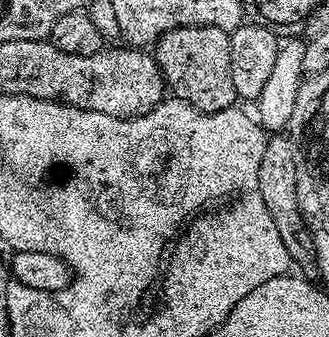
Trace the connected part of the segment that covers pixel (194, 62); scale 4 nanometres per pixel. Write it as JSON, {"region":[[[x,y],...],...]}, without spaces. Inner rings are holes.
{"region":[[[183,25],[166,31],[154,42],[154,56],[165,86],[177,101],[184,101],[203,113],[231,109],[238,98],[230,76],[229,30],[213,25]]]}

